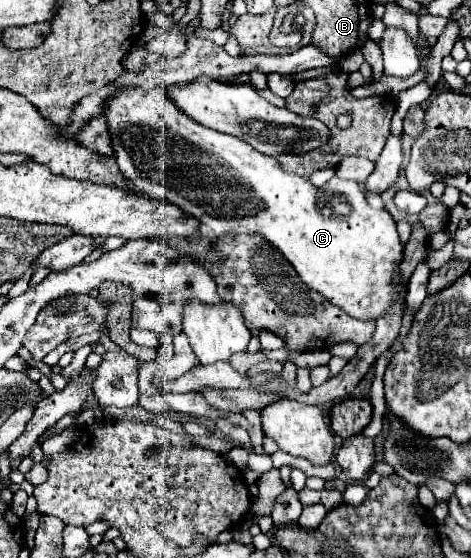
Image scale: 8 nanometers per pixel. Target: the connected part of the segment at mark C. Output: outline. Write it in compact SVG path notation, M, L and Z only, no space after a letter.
M118 87L114 95L106 99L102 111L118 167L134 189L152 199L178 205L198 219L200 225L208 227L214 237L242 233L262 237L280 251L284 259L290 259L290 265L308 287L320 291L326 299L332 299L332 303L342 307L348 315L354 315L356 319L376 319L378 315L384 315L386 307L390 307L396 297L394 285L398 281L398 263L402 261L404 251L392 215L386 209L372 209L356 181L332 177L324 187L316 187L310 179L284 171L276 157L256 151L234 135L196 123L166 97L166 91L170 91L170 87Z

